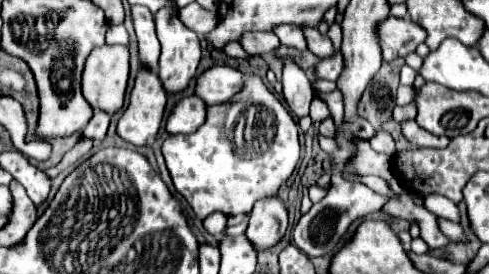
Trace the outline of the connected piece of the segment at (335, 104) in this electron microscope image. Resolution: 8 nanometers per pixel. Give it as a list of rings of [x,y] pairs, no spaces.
[[[327,93],[327,95],[321,95],[321,99],[329,105],[331,115],[333,115],[333,121],[335,121],[335,127],[343,127],[345,125],[345,119],[343,119],[341,93]]]

